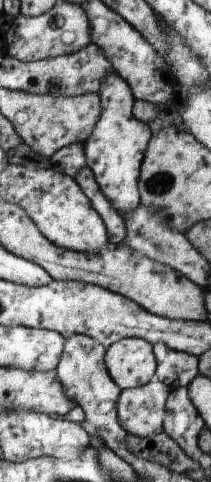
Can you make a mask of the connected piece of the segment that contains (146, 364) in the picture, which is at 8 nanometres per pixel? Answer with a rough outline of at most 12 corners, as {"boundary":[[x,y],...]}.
{"boundary":[[125,338],[106,349],[107,370],[122,391],[155,379],[150,342]]}

